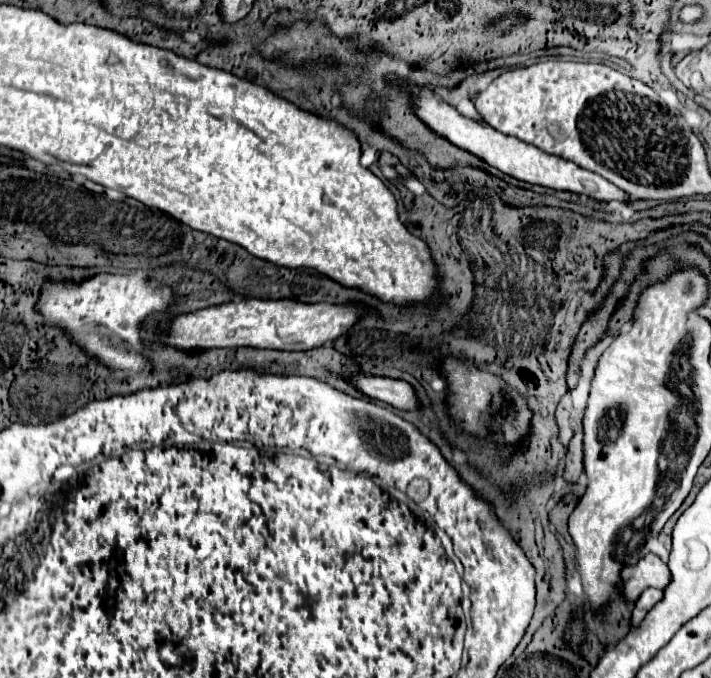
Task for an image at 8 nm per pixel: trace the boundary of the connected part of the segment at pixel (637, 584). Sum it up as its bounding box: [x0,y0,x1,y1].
[622,554,670,602]

